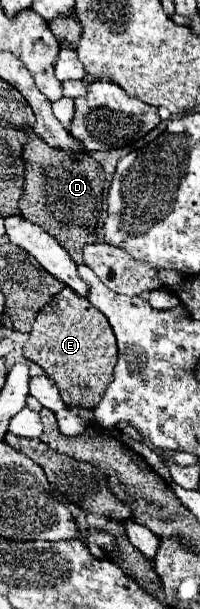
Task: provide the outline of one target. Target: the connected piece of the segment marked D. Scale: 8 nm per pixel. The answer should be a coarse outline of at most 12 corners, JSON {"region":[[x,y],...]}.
{"region":[[32,131],[22,217],[78,265],[96,243],[104,169]]}

